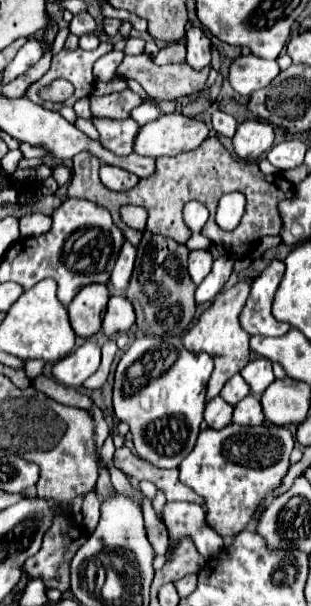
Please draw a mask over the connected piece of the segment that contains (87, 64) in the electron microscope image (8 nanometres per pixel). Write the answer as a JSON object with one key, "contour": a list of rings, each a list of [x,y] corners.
{"contour":[[[102,42],[102,44],[100,44],[96,50],[92,50],[92,52],[86,52],[86,50],[82,50],[82,48],[76,48],[74,52],[62,48],[62,52],[58,52],[58,54],[52,58],[52,68],[44,74],[44,78],[40,78],[38,82],[30,84],[30,88],[26,90],[24,96],[26,96],[28,100],[40,104],[40,106],[46,106],[46,102],[38,98],[38,88],[50,84],[50,82],[56,80],[56,78],[66,78],[66,80],[70,80],[70,82],[74,84],[74,88],[76,88],[76,92],[74,92],[74,96],[70,98],[70,102],[64,102],[64,104],[70,104],[70,106],[72,106],[72,104],[74,104],[76,100],[80,100],[82,96],[90,96],[90,92],[92,92],[92,88],[94,88],[92,66],[94,66],[94,62],[96,62],[100,56],[108,54],[110,50],[112,50],[112,44],[110,44],[110,42]]]}

